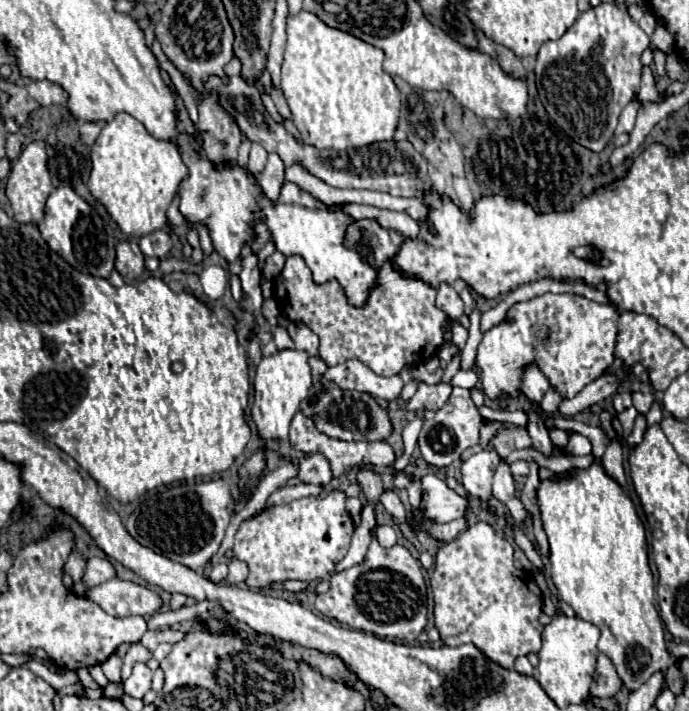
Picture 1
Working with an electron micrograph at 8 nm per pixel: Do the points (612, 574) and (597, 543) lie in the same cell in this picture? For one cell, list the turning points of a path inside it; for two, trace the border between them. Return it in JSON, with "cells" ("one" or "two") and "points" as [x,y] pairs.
{"cells":"one","points":[[604,567]]}

